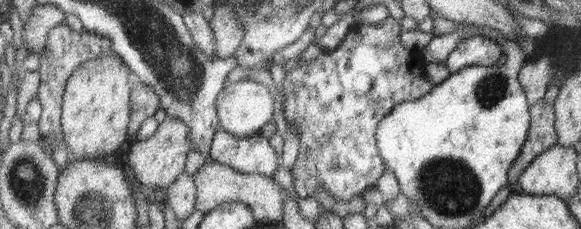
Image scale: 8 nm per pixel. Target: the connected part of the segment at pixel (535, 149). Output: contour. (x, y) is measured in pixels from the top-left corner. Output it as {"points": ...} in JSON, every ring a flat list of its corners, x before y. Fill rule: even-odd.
{"points":[[542,99,530,107,531,128,529,137,521,152,521,157,514,162,509,173,509,182,517,183,524,170,527,170,538,155,558,144,557,111,554,104]]}

